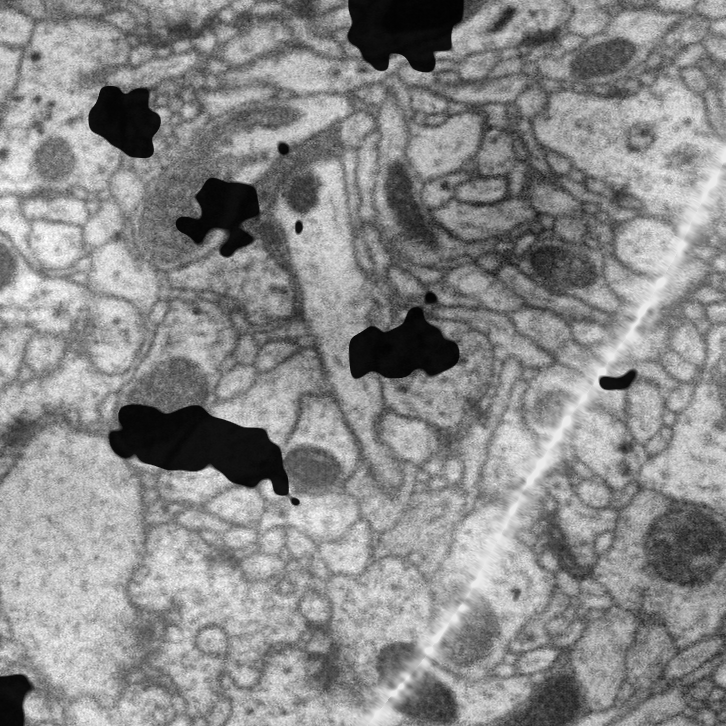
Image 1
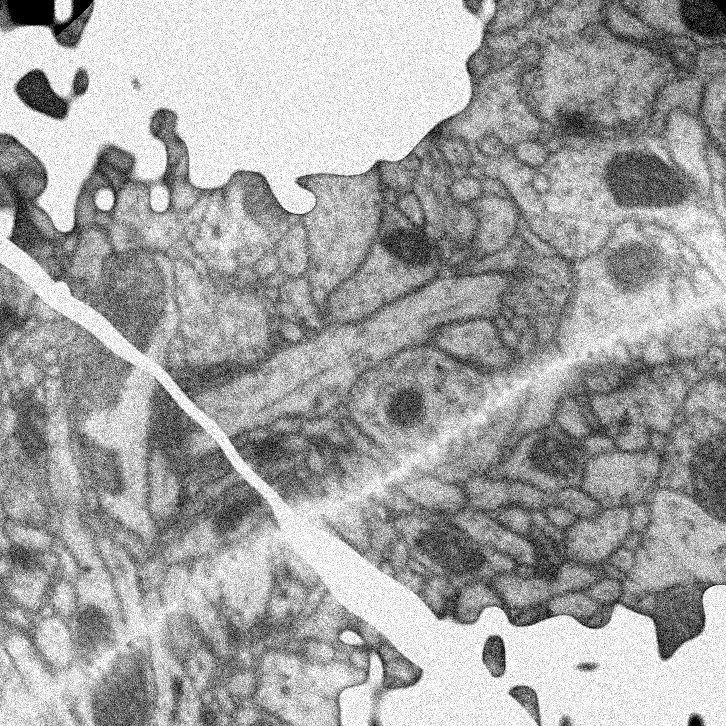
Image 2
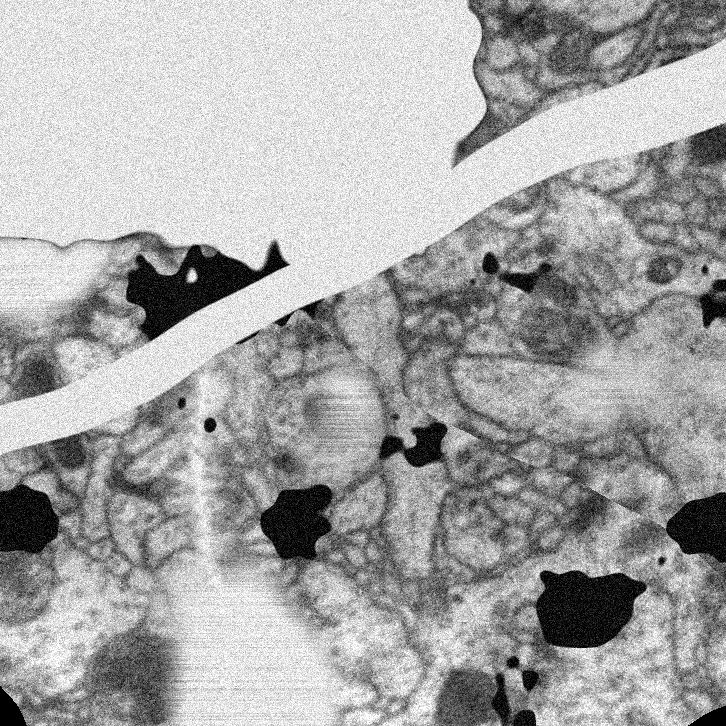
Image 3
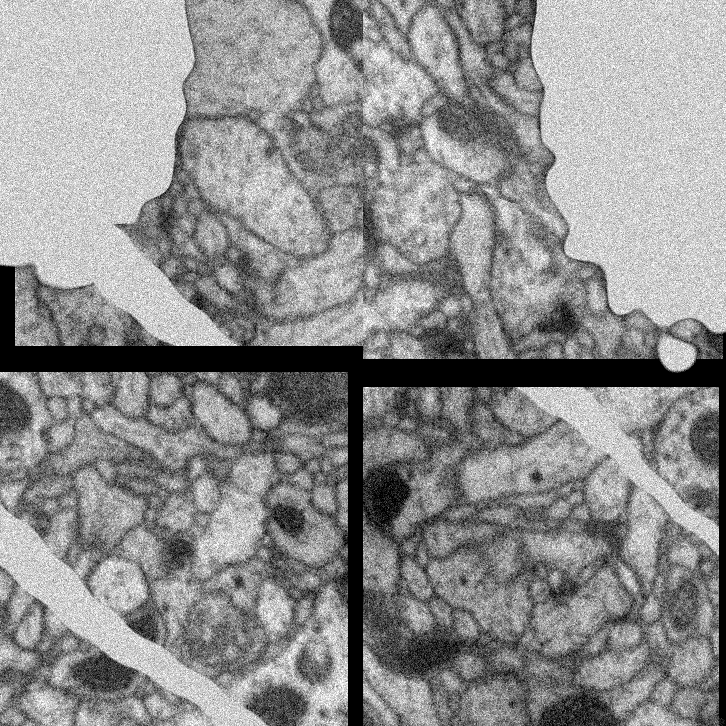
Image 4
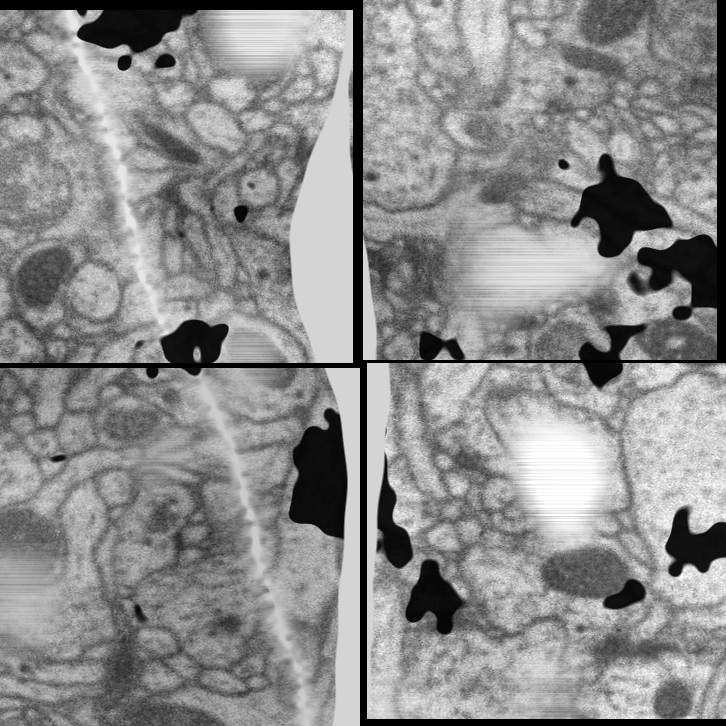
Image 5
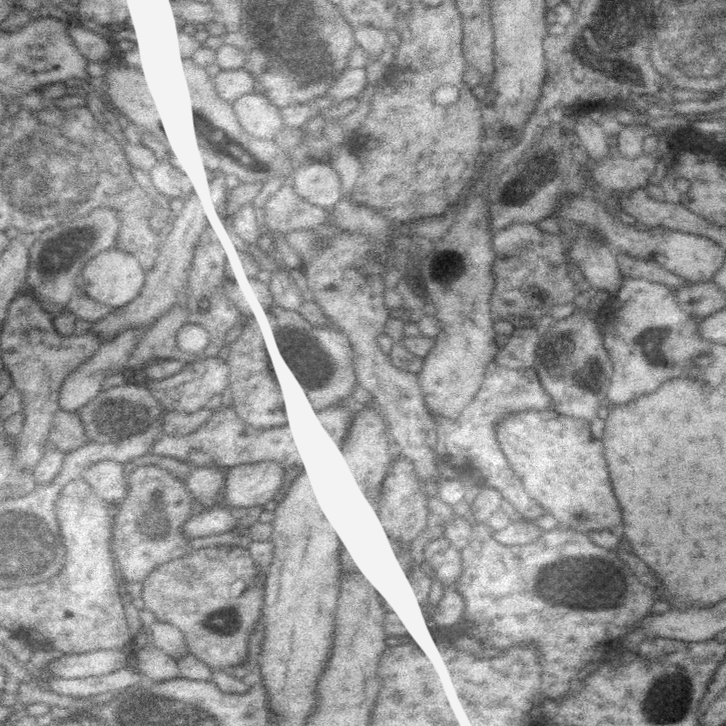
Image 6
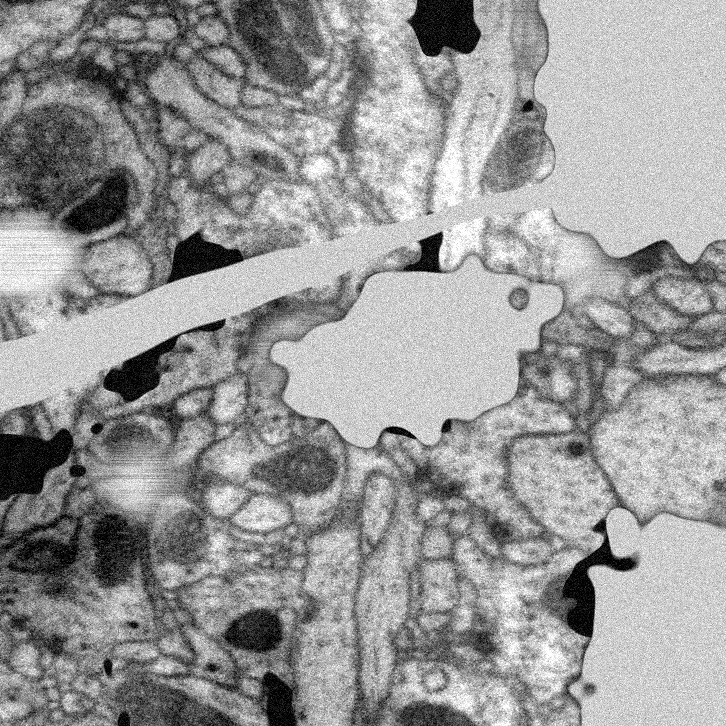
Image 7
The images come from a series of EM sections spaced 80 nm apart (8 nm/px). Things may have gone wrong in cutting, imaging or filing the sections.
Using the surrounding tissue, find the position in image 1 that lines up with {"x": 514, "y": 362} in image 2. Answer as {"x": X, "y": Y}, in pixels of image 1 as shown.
{"x": 465, "y": 461}

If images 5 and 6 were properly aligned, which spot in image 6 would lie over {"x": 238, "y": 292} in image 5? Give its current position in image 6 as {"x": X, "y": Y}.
{"x": 289, "y": 293}

